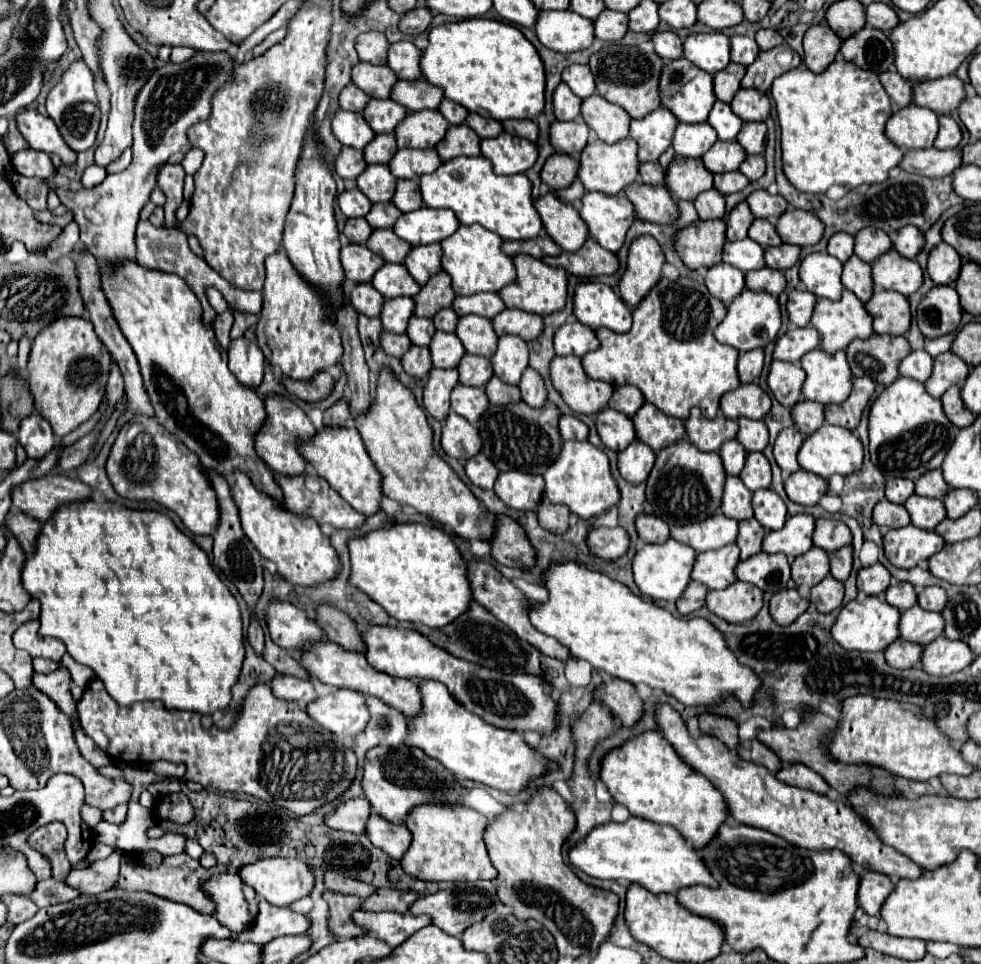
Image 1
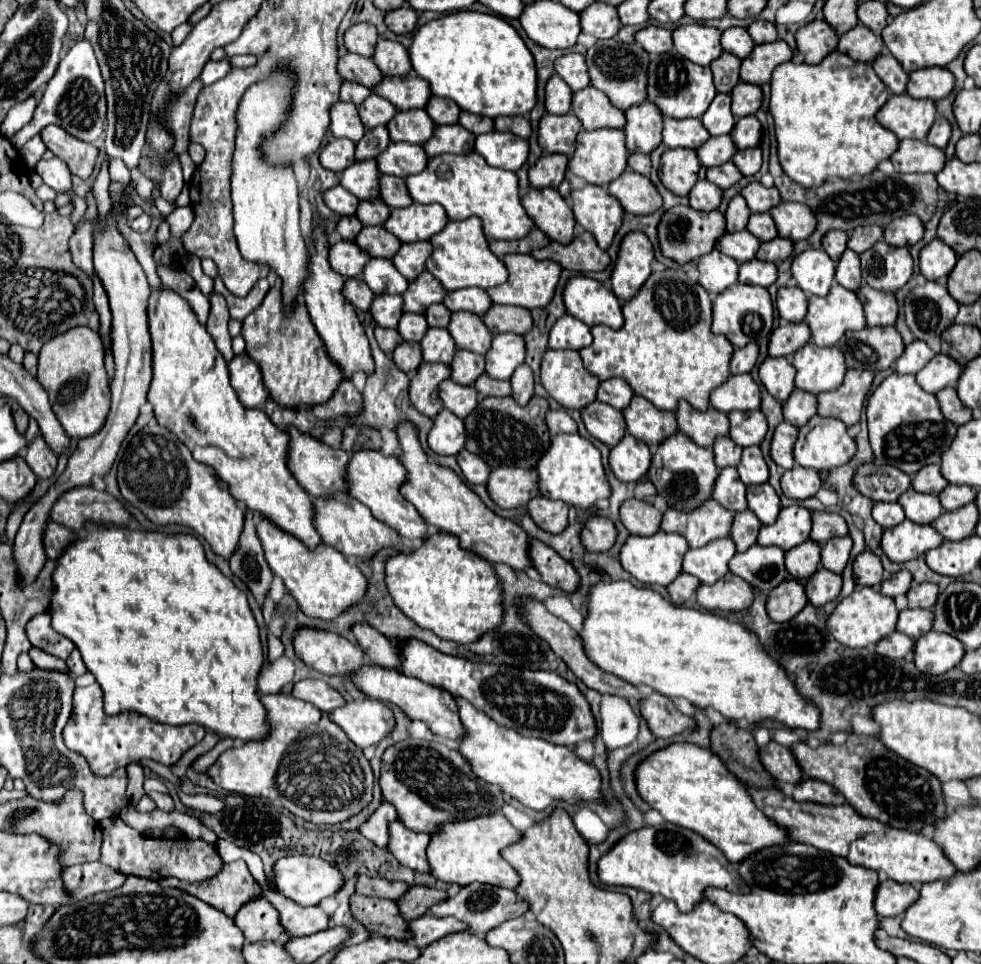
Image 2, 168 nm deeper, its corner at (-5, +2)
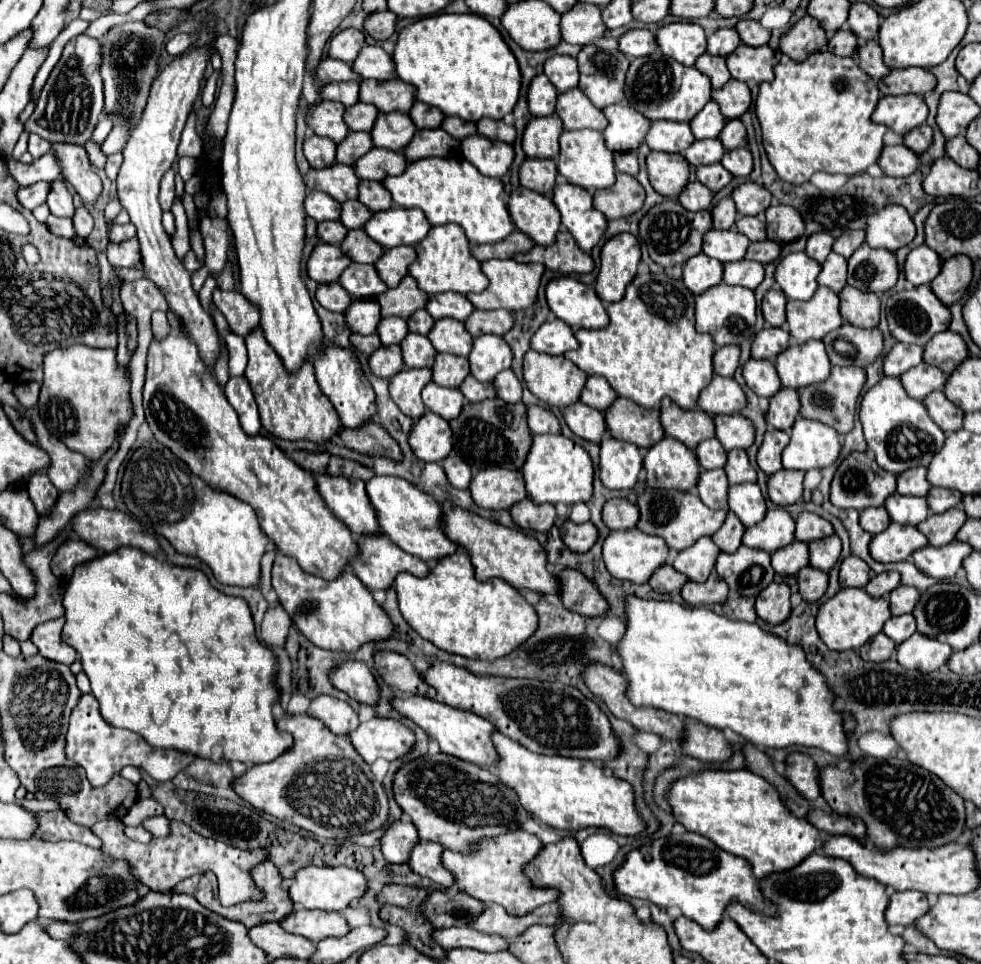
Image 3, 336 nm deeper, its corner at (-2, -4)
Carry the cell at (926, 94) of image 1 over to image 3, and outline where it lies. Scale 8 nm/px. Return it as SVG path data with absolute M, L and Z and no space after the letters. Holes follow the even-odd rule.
M903 68L903 70L891 70L889 76L879 80L879 90L891 96L901 96L901 94L925 96L933 92L935 84L937 78L931 74L931 70Z

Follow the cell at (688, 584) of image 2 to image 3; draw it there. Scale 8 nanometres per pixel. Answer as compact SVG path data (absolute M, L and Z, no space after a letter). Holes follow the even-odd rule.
M671 564L661 566L649 580L651 588L659 594L671 594L671 592L679 592L683 588L683 584L687 582L687 576L677 572L675 568L671 568Z

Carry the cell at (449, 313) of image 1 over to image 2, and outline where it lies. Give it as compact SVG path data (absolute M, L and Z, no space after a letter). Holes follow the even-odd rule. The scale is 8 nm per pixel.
M432 304L426 308L424 312L428 326L432 328L446 328L448 326L448 318L450 318L450 310L444 304Z

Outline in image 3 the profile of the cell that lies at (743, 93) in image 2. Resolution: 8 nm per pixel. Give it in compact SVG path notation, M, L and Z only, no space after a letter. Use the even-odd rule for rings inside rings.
M729 80L729 84L725 84L723 88L713 90L713 100L719 102L721 114L727 120L741 118L751 106L751 92L745 82Z

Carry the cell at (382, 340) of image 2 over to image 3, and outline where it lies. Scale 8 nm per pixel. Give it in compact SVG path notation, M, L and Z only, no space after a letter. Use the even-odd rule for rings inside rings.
M353 334L351 336L351 342L357 350L365 352L365 354L373 354L379 346L381 346L381 340L377 334L371 334L371 336L361 336L361 334Z

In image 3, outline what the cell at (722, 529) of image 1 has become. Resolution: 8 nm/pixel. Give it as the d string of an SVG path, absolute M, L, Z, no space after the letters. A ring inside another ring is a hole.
M645 488L637 498L637 506L641 512L641 520L639 520L637 528L645 534L655 534L655 536L665 538L665 542L673 550L685 550L691 544L695 544L695 540L701 536L713 536L713 532L717 532L717 528L721 528L721 524L725 522L725 516L727 516L725 510L707 508L695 490L677 492L677 490Z

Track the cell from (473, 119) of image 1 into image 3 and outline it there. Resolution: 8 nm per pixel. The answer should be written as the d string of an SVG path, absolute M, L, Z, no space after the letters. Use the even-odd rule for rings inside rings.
M445 118L443 124L441 124L441 128L443 128L445 132L449 132L449 134L451 134L453 138L457 138L457 140L463 140L465 136L477 134L477 126L465 122L465 120L461 120L461 118Z

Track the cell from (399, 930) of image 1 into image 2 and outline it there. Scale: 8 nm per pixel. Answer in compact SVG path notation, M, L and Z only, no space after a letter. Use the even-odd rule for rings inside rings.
M426 914L424 918L416 918L416 922L410 922L410 926L412 926L412 934L414 934L412 942L418 948L424 948L424 946L432 944L434 940L440 940L448 934L468 930L466 922L458 922L456 918L438 918L432 914Z

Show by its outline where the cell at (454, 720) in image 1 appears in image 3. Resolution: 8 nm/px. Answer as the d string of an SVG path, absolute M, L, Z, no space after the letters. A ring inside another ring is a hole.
M493 732L491 740L499 756L493 764L497 778L501 784L513 788L523 808L527 808L529 814L539 818L543 824L559 830L597 826L609 828L613 834L621 836L635 836L645 828L643 820L635 812L631 786L609 774L601 762L535 754L501 732Z

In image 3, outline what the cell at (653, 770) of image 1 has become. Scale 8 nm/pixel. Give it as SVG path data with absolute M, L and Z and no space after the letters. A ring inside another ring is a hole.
M699 770L695 774L677 778L671 782L667 792L667 802L671 806L671 812L675 820L685 826L689 832L697 832L709 840L713 840L721 850L741 856L749 860L753 876L765 878L771 872L781 872L797 866L805 856L813 854L823 844L823 834L809 824L807 820L795 818L787 812L787 808L781 804L777 790L763 780L761 776L749 772L749 770Z

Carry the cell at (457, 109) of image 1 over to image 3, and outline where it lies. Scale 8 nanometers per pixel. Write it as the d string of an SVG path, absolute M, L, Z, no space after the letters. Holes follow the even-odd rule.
M421 102L413 104L409 116L419 130L421 128L439 128L441 120L445 118L445 116L441 116L441 112L437 112L437 108L429 108L429 104L421 104Z

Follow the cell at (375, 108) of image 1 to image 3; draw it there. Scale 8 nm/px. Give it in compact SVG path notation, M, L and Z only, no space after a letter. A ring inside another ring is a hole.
M357 102L349 108L345 108L345 122L353 132L371 132L373 130L373 120L377 118L377 108L373 108L371 104L363 104Z

